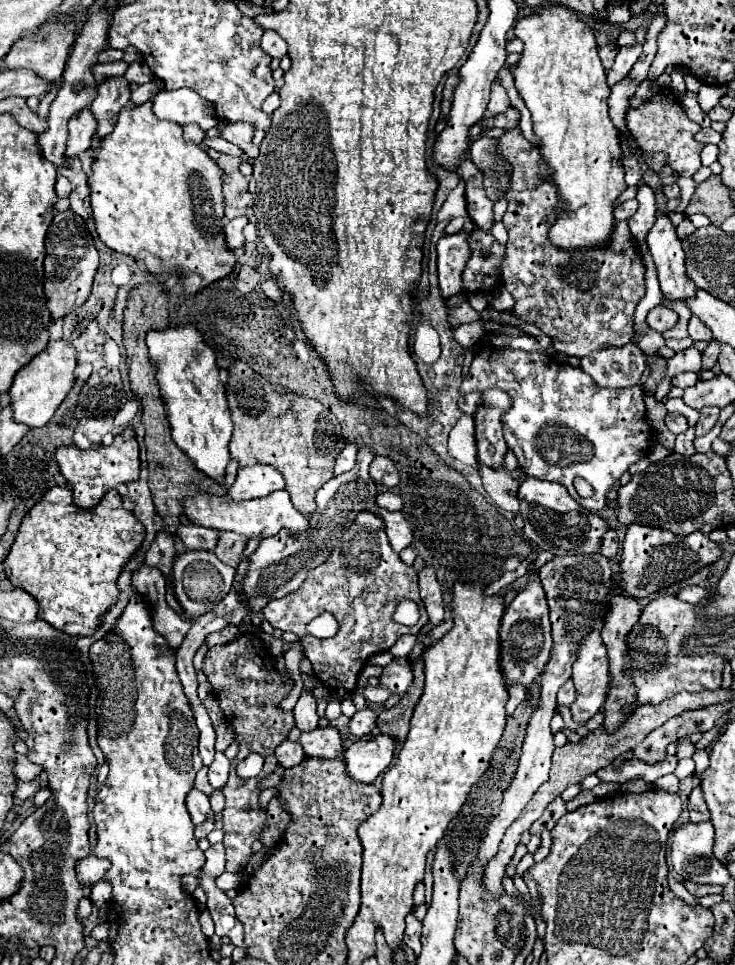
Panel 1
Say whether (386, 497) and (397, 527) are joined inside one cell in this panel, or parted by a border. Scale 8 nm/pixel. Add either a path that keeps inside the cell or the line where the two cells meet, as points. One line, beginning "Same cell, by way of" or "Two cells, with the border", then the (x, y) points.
Two cells, with the border (375, 504), (379, 508), (386, 508), (387, 510), (393, 512), (401, 511)

